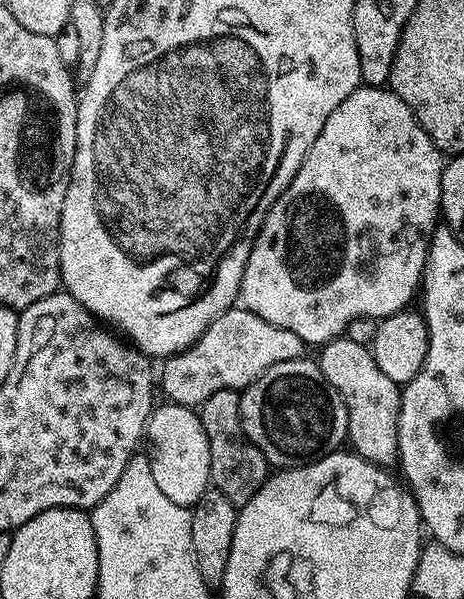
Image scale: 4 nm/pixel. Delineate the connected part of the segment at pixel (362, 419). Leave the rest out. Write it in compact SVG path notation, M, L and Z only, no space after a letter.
M339 336L332 341L325 343L322 350L316 354L318 367L322 369L322 375L332 384L332 388L344 400L346 411L348 412L348 442L357 453L369 459L375 464L390 464L398 457L398 409L402 403L399 383L388 380L384 372L376 364L373 353L367 347L356 344L356 340L345 336Z

